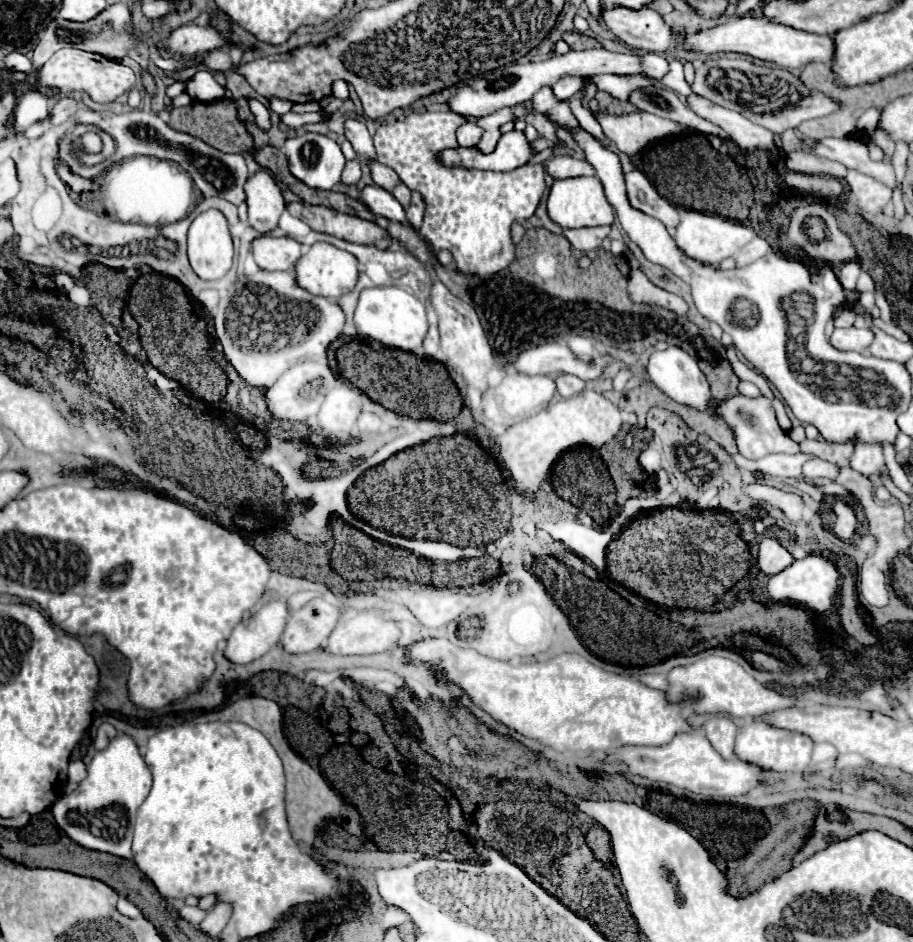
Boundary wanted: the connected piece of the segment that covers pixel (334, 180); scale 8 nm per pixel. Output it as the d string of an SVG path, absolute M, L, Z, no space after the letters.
M308 133L304 137L288 137L286 145L284 145L284 153L288 157L288 167L290 173L294 177L298 177L302 183L306 183L308 187L314 189L324 189L324 191L332 191L340 185L342 181L342 171L346 165L346 159L342 155L340 145L330 139L328 135L316 135L316 133Z

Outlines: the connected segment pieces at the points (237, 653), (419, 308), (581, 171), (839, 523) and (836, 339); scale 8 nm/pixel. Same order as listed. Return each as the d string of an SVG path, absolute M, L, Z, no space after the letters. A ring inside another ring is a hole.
M276 599L266 603L248 621L234 627L224 649L224 657L236 665L246 665L260 659L278 645L286 621L288 607L284 601Z
M372 287L360 293L356 311L354 311L354 325L360 335L374 339L386 347L402 349L402 351L416 351L422 347L422 339L428 331L426 309L424 305L408 291L400 287Z
M554 155L546 163L546 171L552 179L570 179L570 177L594 175L594 167L586 159L574 159L570 155Z
M837 500L833 504L833 511L836 513L836 523L832 525L832 533L836 533L840 539L850 539L856 525L854 509L848 503Z
M848 327L848 329L834 329L830 335L830 345L840 349L840 351L866 351L866 347L872 341L872 331L868 327L856 329L856 327Z

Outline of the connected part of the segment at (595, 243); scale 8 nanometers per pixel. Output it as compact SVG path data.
M590 227L590 229L564 229L564 237L578 251L598 249L604 237L608 237L610 227Z

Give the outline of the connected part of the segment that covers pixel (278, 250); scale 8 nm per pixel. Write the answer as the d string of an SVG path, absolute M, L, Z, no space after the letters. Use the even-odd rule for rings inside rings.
M260 235L252 241L252 255L260 269L266 271L288 271L292 263L302 255L300 243L290 237Z

